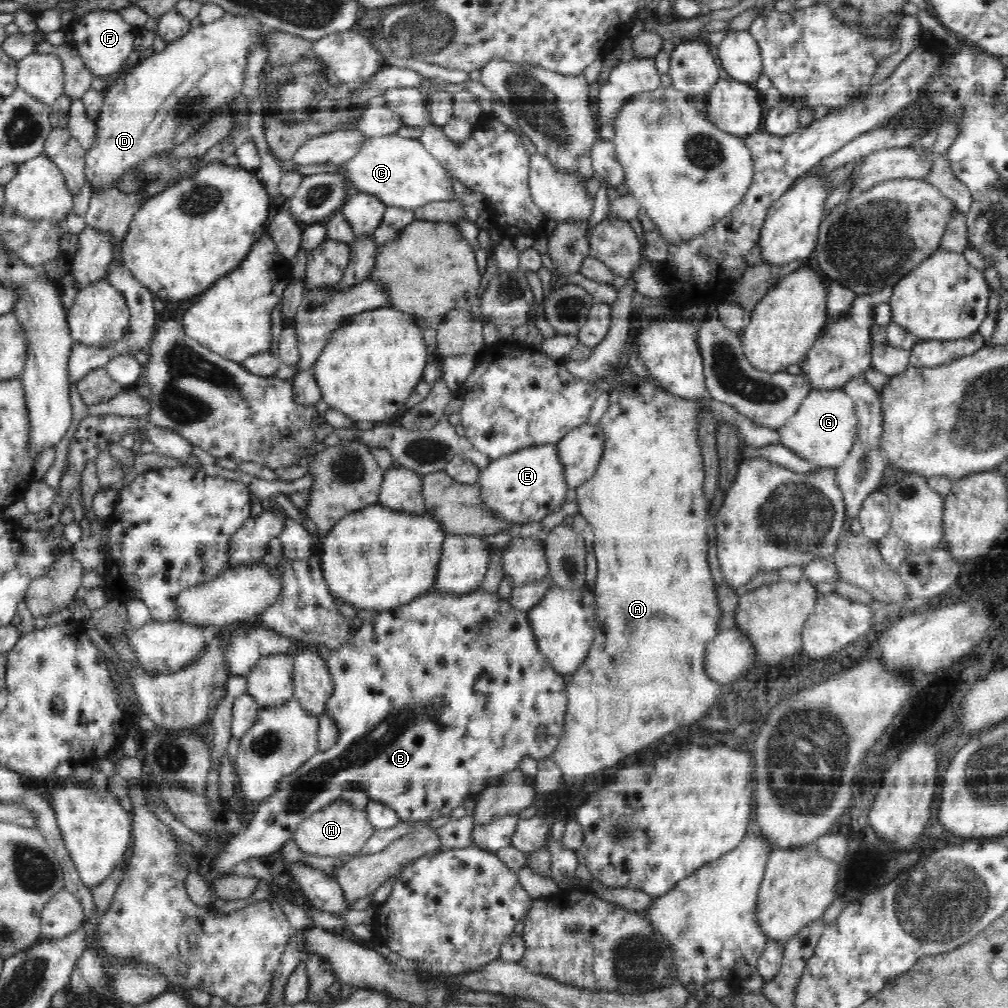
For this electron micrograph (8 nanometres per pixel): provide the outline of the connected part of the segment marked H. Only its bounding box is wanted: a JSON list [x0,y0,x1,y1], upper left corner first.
[293,798,374,857]

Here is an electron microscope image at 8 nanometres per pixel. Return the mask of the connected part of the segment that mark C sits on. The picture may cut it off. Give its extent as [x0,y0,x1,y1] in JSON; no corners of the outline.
[342,133,458,210]

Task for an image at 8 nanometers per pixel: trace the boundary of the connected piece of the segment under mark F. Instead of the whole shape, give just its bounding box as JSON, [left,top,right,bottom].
[68,11,137,78]

